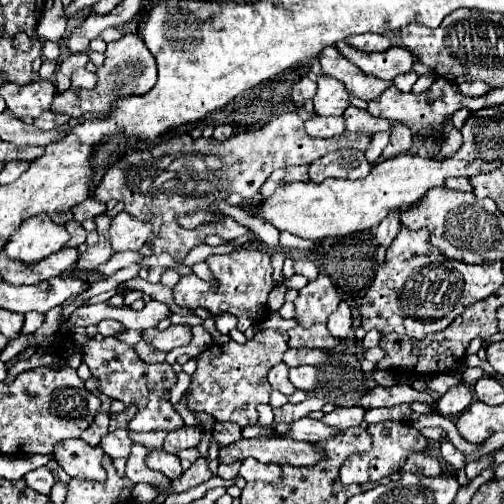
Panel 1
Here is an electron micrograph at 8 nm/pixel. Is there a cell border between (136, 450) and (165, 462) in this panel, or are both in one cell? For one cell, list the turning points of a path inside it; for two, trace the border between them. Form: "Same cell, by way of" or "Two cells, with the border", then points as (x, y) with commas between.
Two cells, with the border (150, 451), (144, 458), (147, 467), (156, 472), (161, 472), (170, 480)

